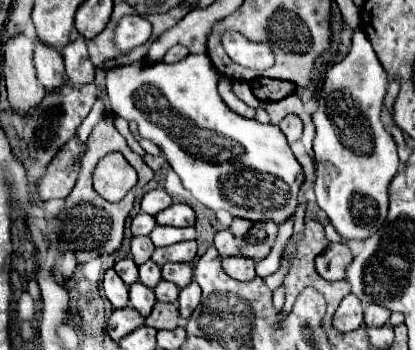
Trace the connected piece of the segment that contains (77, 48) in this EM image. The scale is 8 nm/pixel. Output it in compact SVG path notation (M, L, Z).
M77 36L71 40L63 50L63 60L65 60L65 70L69 76L69 82L75 86L81 86L85 82L95 80L95 66L89 62L87 56L87 44L83 36Z

